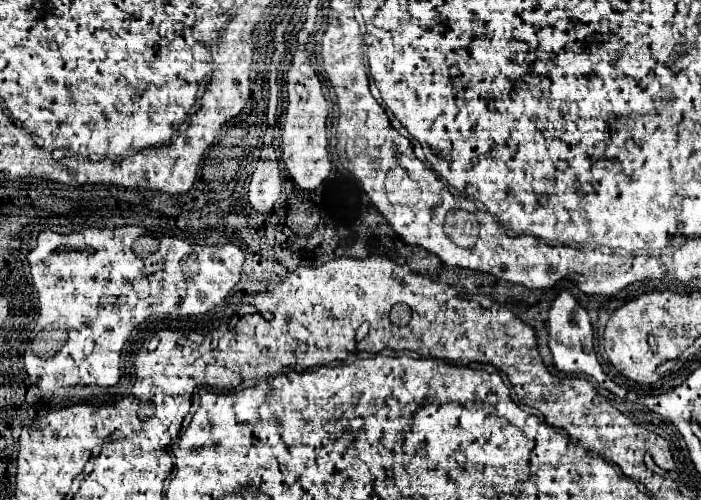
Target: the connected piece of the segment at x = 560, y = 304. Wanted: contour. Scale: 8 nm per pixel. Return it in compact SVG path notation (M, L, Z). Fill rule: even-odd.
M563 290L551 304L548 320L548 346L553 354L553 364L557 370L567 372L567 374L587 374L591 376L599 386L601 380L607 380L607 376L601 370L601 364L595 358L593 352L593 326L589 322L589 316L585 308L579 306L579 302L573 298L569 290Z

